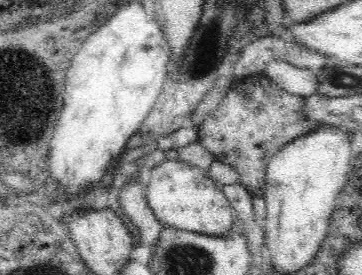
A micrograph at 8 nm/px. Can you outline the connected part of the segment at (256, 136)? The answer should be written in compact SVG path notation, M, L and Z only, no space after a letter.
M263 73L244 76L233 82L231 89L215 110L209 110L207 117L199 127L198 141L215 155L216 161L227 163L236 169L240 175L238 183L245 186L252 195L263 196L266 191L266 167L271 158L283 146L319 126L318 122L309 120L302 114L303 105L305 105L305 98L279 89Z

